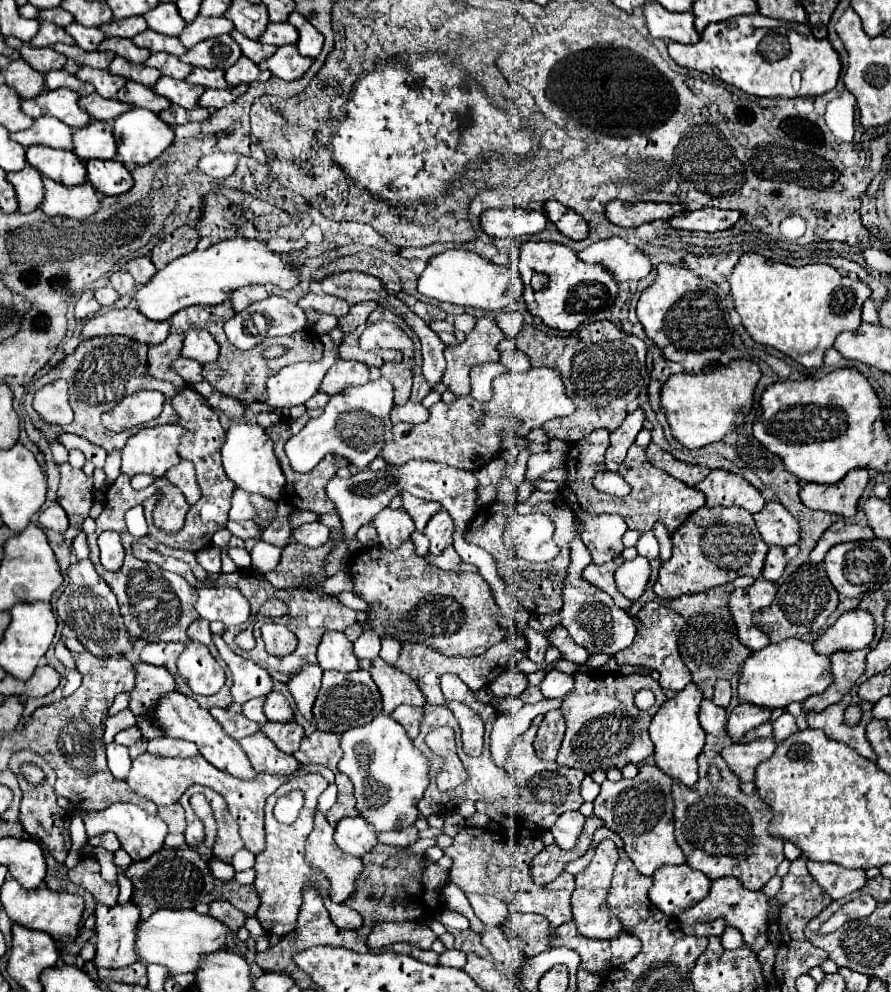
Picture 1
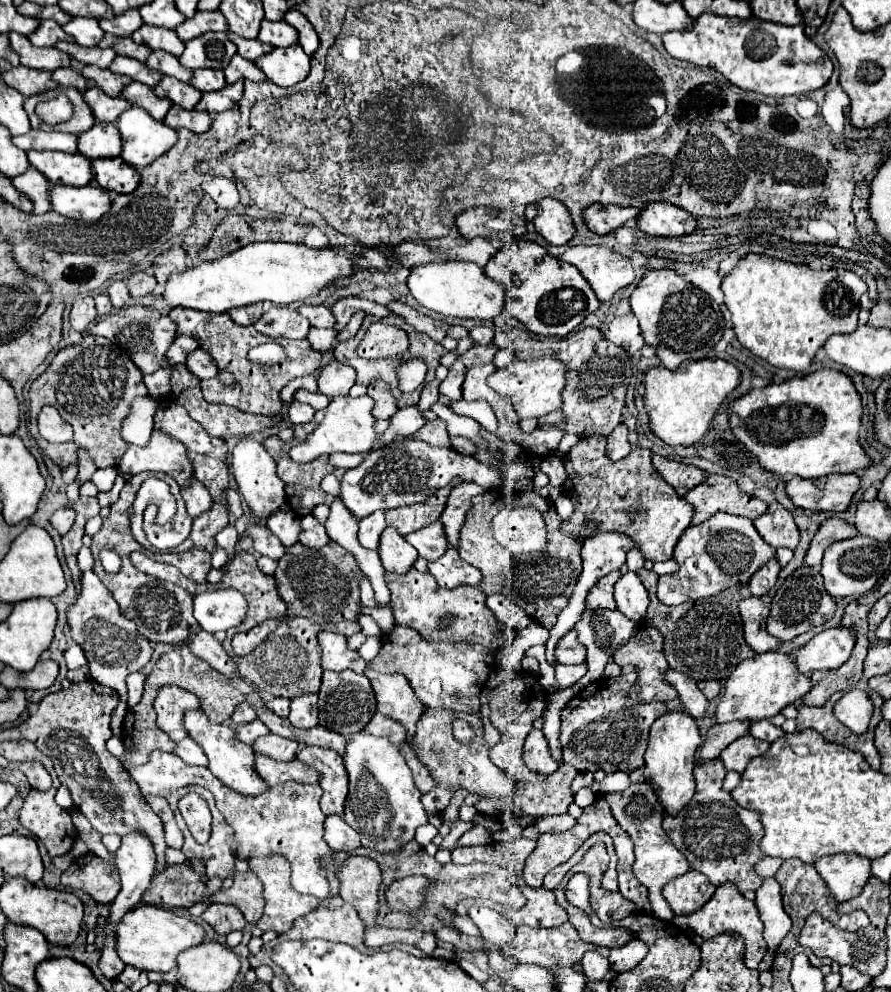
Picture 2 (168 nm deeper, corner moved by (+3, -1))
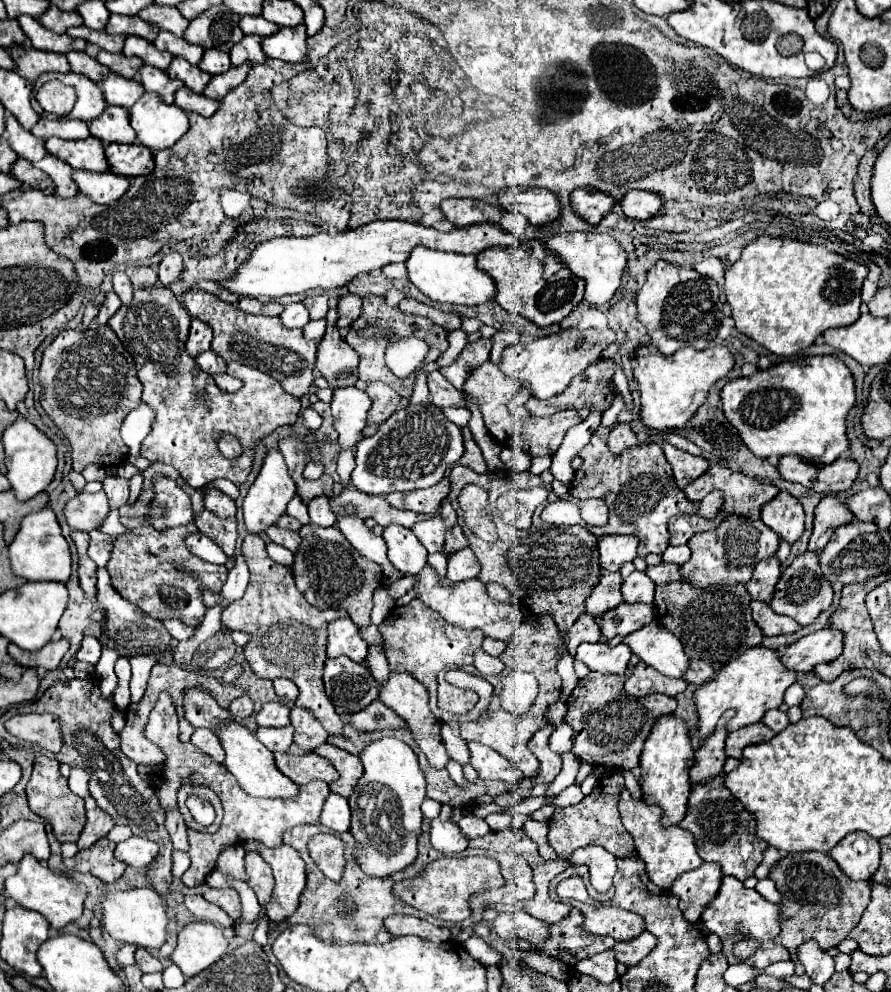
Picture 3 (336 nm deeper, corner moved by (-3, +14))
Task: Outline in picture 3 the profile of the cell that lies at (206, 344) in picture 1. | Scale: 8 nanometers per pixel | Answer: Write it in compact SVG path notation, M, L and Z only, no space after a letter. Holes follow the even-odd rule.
M202 352L198 358L196 358L196 364L200 370L216 376L216 374L226 374L226 362L220 360L220 356L216 356L216 352Z

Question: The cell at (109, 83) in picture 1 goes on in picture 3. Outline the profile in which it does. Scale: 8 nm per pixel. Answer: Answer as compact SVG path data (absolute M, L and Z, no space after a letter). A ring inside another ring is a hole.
M100 50L96 60L100 64L108 66L114 74L120 74L124 78L134 78L136 72L140 70L140 66L144 64L140 58L128 58L122 52L120 54L112 54L112 52L106 52L106 50Z

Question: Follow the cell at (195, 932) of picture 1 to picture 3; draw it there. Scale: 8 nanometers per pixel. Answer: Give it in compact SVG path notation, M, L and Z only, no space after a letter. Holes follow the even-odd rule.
M132 888L132 890L112 890L102 900L102 922L106 932L120 942L134 944L140 948L160 948L166 942L166 926L170 914L164 910L160 896L152 888Z

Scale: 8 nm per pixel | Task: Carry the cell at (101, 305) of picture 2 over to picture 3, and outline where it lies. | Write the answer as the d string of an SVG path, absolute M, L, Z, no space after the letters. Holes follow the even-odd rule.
M110 292L110 294L106 296L106 300L104 300L102 308L100 308L98 318L96 318L98 326L108 326L108 320L118 312L118 308L120 308L120 306L122 306L122 304L120 304L120 300L116 298L116 294L114 294L114 292Z

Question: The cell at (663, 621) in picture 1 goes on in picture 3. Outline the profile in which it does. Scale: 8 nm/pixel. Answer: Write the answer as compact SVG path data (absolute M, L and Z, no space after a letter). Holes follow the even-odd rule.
M638 662L630 674L630 678L624 682L624 690L630 696L648 696L652 692L666 694L666 696L676 696L686 690L686 680L676 680L670 676L664 676L656 672L656 668Z

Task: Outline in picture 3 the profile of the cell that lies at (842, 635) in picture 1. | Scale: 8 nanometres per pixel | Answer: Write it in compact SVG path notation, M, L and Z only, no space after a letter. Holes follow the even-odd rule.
M830 628L818 630L790 644L780 660L788 670L794 670L798 674L812 672L816 664L832 662L836 660L836 656L840 656L842 638L844 636L840 636L838 630L830 630Z

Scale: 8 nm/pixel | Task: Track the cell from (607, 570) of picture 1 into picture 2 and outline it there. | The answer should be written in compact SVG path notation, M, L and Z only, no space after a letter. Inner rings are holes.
M612 571L610 575L602 577L588 593L586 597L586 603L590 603L590 609L616 609L616 603L614 603L614 597L612 597L612 587L614 583L618 581L620 577L620 571Z

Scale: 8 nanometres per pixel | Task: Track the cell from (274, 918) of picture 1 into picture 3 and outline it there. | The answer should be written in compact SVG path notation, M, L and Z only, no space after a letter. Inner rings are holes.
M248 840L242 846L246 850L256 850L270 864L276 886L274 886L272 900L266 906L266 916L276 924L284 922L296 912L300 892L304 890L304 884L306 884L304 860L292 846L286 846L286 844L278 848L266 848L256 840Z

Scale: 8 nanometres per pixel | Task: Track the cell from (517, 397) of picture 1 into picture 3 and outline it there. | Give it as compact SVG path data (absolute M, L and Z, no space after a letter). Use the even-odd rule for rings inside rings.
M568 328L558 334L538 338L530 344L508 346L502 354L502 362L498 364L498 368L510 378L528 382L526 386L530 386L532 396L552 398L556 392L562 392L576 374L582 374L590 364L594 364L600 358L602 350L614 342L616 342L616 332L610 328L606 330Z

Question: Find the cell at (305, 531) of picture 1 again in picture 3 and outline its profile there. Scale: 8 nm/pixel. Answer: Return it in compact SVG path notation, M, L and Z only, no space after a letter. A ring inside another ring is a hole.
M316 496L314 500L308 502L308 512L310 512L310 522L318 526L334 526L336 516L330 510L330 498L328 496Z

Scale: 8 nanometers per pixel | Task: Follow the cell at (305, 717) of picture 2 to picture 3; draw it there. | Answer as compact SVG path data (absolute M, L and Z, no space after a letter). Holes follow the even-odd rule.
M294 706L290 718L294 728L294 742L302 752L310 754L316 746L326 742L328 734L324 732L324 728L320 728L320 724L316 724L316 720L312 720L312 716L308 716L308 712L304 712L304 708Z

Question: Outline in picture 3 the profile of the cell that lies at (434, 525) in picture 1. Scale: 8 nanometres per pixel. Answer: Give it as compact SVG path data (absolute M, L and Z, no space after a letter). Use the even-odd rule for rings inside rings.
M432 518L432 520L424 520L418 522L412 532L418 536L418 540L424 544L424 548L432 554L432 552L440 552L444 548L444 536L446 536L446 528L442 518Z

